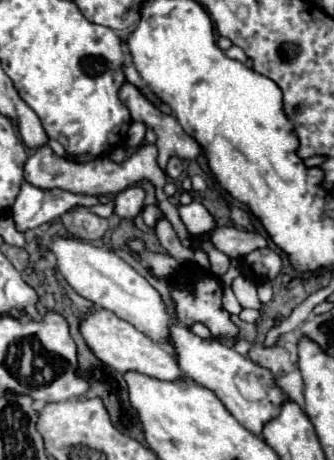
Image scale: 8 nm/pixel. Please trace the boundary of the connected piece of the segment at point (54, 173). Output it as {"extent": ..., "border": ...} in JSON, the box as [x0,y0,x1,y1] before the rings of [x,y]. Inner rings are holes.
{"extent":[23,144,167,196],"border":[[[143,144],[139,146],[125,162],[115,164],[109,158],[95,158],[91,162],[73,162],[67,158],[59,158],[49,146],[41,146],[33,156],[27,158],[27,164],[23,164],[23,178],[25,182],[41,188],[41,190],[67,190],[73,194],[85,194],[85,196],[107,196],[107,194],[119,194],[121,190],[139,184],[143,180],[151,182],[155,188],[163,188],[167,182],[165,172],[157,164],[157,148],[155,144]]]}

